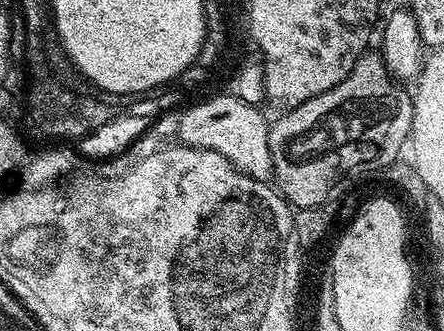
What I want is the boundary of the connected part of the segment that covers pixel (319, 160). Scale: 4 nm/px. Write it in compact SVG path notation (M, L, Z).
M367 53L360 56L340 85L304 101L304 105L289 108L283 119L273 120L270 152L274 176L282 179L290 198L298 203L318 202L330 182L346 175L350 167L378 167L378 163L399 158L414 120L411 92L402 87L386 68L381 54Z

